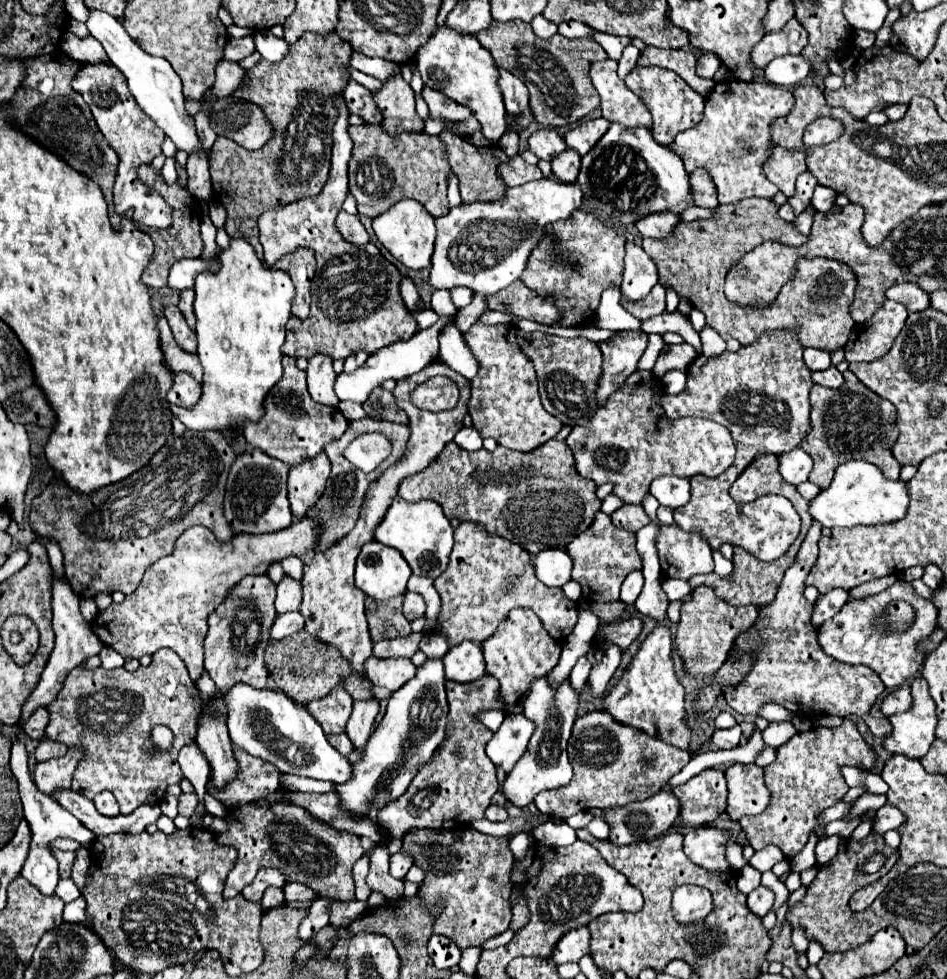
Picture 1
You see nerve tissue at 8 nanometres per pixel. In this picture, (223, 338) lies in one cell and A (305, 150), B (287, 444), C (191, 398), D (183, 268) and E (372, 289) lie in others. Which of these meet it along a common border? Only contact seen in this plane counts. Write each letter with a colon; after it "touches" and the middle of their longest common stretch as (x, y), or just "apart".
A: touches (250, 243)
B: touches (266, 395)
C: touches (197, 401)
D: touches (206, 270)
E: touches (285, 336)

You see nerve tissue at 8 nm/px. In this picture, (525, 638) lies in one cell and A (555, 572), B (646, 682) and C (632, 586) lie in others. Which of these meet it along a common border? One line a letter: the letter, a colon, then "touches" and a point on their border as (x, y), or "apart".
A: apart
B: apart
C: apart

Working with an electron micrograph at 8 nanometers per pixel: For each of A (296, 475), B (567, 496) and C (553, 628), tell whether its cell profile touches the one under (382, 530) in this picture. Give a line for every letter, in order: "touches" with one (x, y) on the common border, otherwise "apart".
A: apart
B: touches (429, 500)
C: touches (449, 555)

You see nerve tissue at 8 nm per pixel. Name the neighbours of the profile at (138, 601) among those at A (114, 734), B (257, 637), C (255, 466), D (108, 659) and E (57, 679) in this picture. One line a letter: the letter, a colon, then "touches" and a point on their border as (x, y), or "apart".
A: touches (178, 657)
B: touches (217, 607)
C: touches (266, 532)
D: touches (114, 649)
E: touches (96, 634)

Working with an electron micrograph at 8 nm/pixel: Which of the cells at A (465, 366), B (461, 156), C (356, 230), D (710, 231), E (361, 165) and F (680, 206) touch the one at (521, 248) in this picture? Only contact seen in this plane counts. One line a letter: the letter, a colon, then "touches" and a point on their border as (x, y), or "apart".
A: touches (458, 328)
B: touches (487, 201)
C: apart
D: apart
E: touches (444, 214)
F: touches (581, 191)

